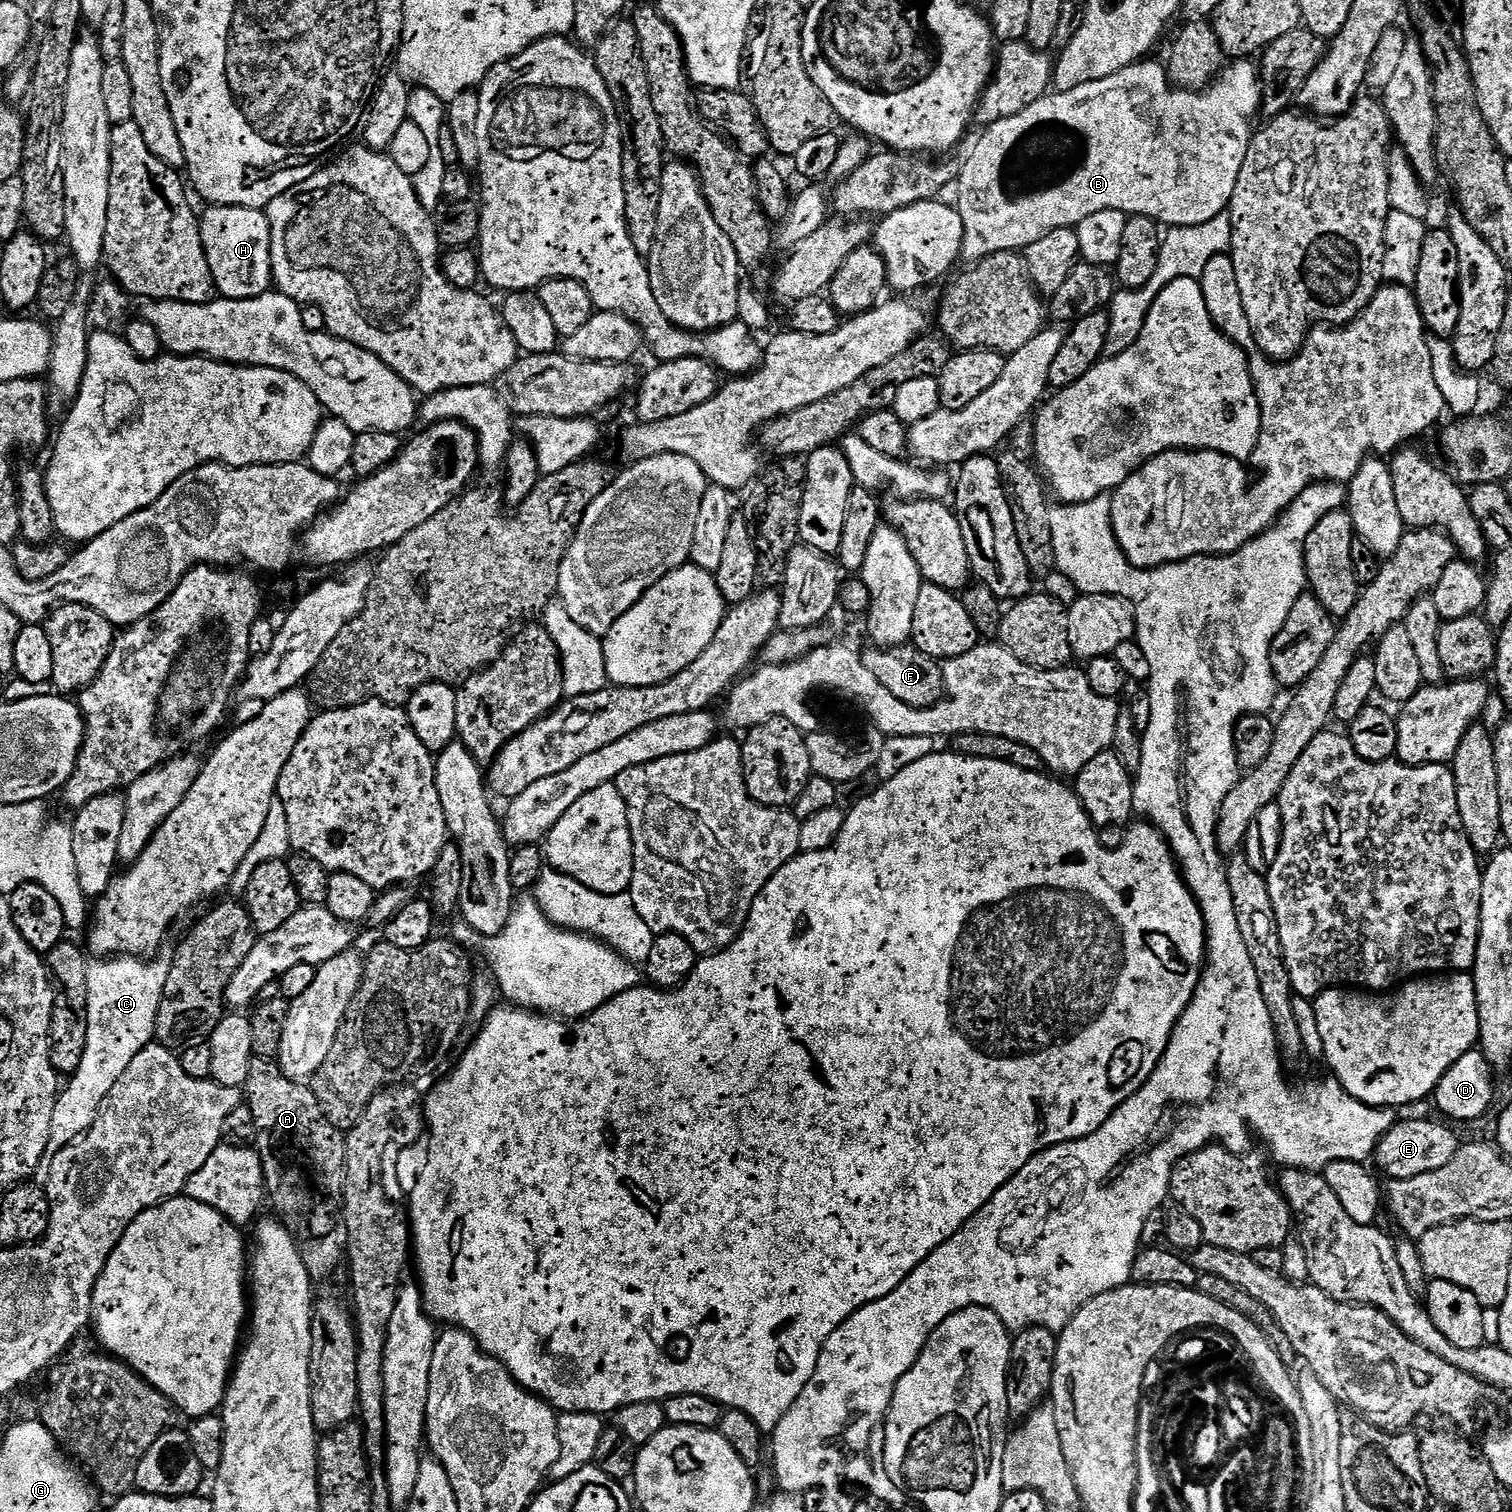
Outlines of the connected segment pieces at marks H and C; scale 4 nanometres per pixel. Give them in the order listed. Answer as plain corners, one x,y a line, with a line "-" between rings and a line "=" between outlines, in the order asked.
214,204
199,217
200,237
212,271
214,288
223,299
258,298
273,287
272,235
267,211
=
167,940
160,944
159,950
149,958
141,958
136,956
126,956
118,954
107,958
98,958
89,963
87,968
87,1036
86,1036
86,1049
82,1056
81,1062
79,1062
79,1068
74,1072
69,1080
65,1083
65,1086
61,1089
61,1092
57,1095
55,1102
54,1115
51,1118
51,1138
47,1144
47,1152
43,1156
42,1161
38,1164
33,1176
32,1182
37,1187
46,1188
50,1180
50,1166
53,1165
53,1158
60,1152
62,1144
69,1143
75,1138
78,1138
87,1132
88,1127
91,1126
92,1122
96,1120
98,1113
100,1112
101,1104
106,1097
109,1096
110,1090
113,1089
114,1084
126,1072
126,1067
130,1066
130,1062
134,1060
136,1054
140,1053
146,1045
155,1041
156,1024
158,1010
161,1008
162,996
166,990
167,979
170,978
170,969
174,964
174,954
176,953
176,944
173,941

